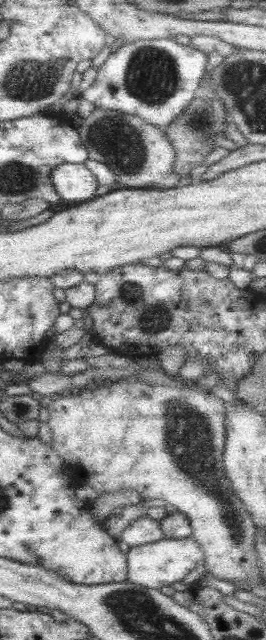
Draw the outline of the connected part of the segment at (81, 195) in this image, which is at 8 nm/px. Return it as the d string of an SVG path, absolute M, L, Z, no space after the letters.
M64 163L53 168L51 179L54 190L63 201L81 203L95 197L98 181L83 164Z

